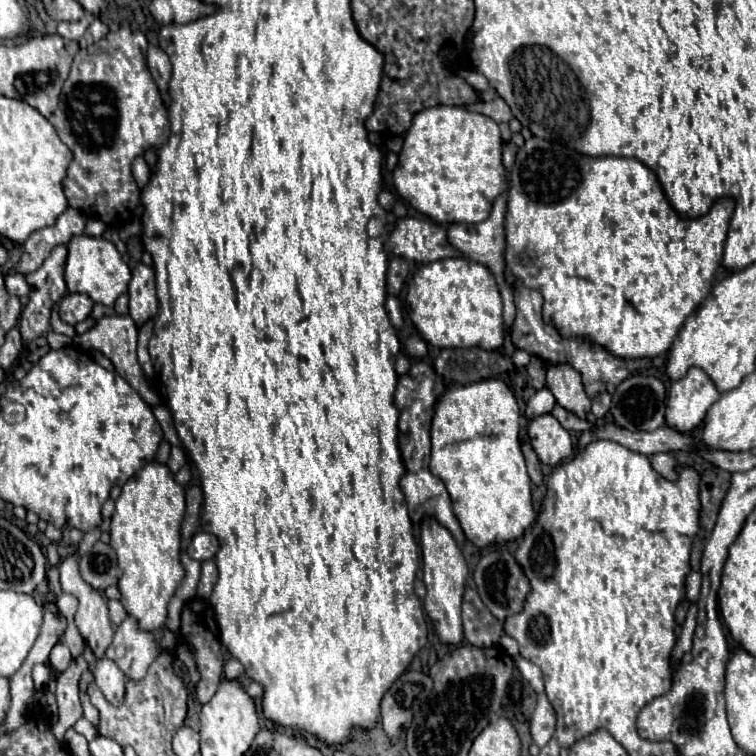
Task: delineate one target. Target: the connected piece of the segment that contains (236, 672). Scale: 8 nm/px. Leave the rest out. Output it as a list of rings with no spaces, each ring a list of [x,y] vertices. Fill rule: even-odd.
[[[229,659],[223,667],[223,673],[225,673],[225,679],[239,679],[243,675],[243,667],[237,659]]]

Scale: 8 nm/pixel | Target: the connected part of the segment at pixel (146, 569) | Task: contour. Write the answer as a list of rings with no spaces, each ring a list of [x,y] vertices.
[[[155,461],[147,463],[141,471],[137,471],[133,479],[123,485],[121,497],[115,501],[115,515],[111,519],[111,547],[115,549],[119,567],[123,571],[123,577],[119,579],[117,587],[121,593],[121,605],[125,607],[127,615],[137,619],[137,625],[143,631],[153,633],[165,627],[167,605],[185,577],[185,569],[179,559],[179,545],[181,545],[179,527],[183,513],[185,513],[185,497],[181,485],[173,481],[173,473],[167,469],[167,465]]]

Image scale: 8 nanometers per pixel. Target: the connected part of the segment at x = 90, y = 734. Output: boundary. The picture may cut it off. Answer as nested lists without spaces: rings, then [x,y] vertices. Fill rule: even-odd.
[[[81,717],[75,725],[73,725],[73,729],[77,731],[77,733],[81,733],[87,741],[91,741],[95,735],[97,735],[97,731],[95,731],[95,727],[85,719],[85,717]]]

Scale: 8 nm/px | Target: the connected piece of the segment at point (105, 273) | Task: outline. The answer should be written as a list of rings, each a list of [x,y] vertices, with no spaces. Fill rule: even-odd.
[[[75,235],[67,243],[67,249],[69,253],[65,263],[65,283],[69,293],[85,293],[95,303],[113,305],[115,299],[127,291],[131,271],[121,261],[121,255],[111,241],[101,237],[91,237],[91,235]]]

